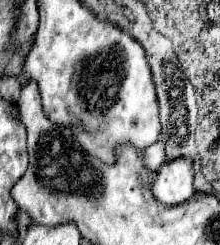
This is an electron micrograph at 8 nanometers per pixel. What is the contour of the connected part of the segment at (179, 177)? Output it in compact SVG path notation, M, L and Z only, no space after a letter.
M174 159L160 167L152 183L152 195L164 205L178 205L194 195L194 169L190 159Z

